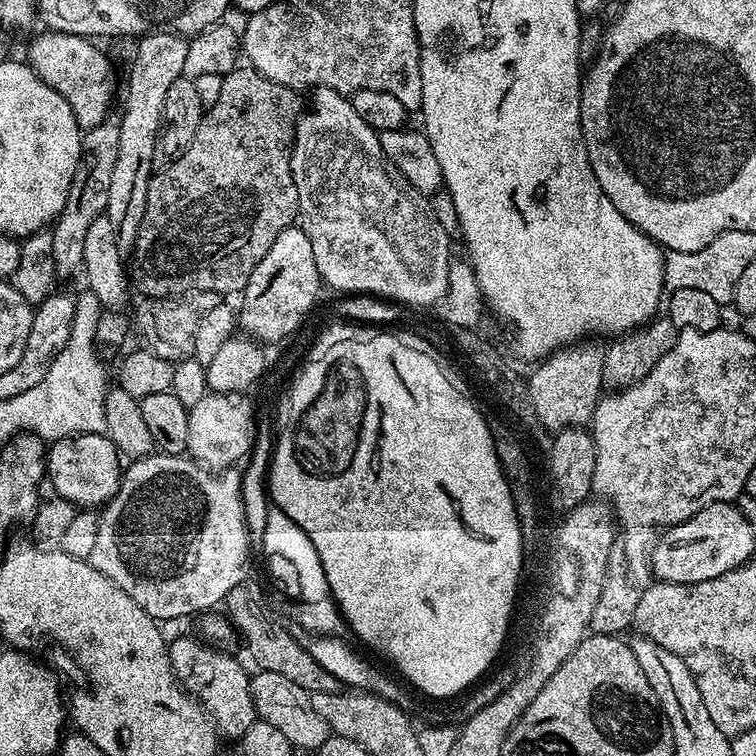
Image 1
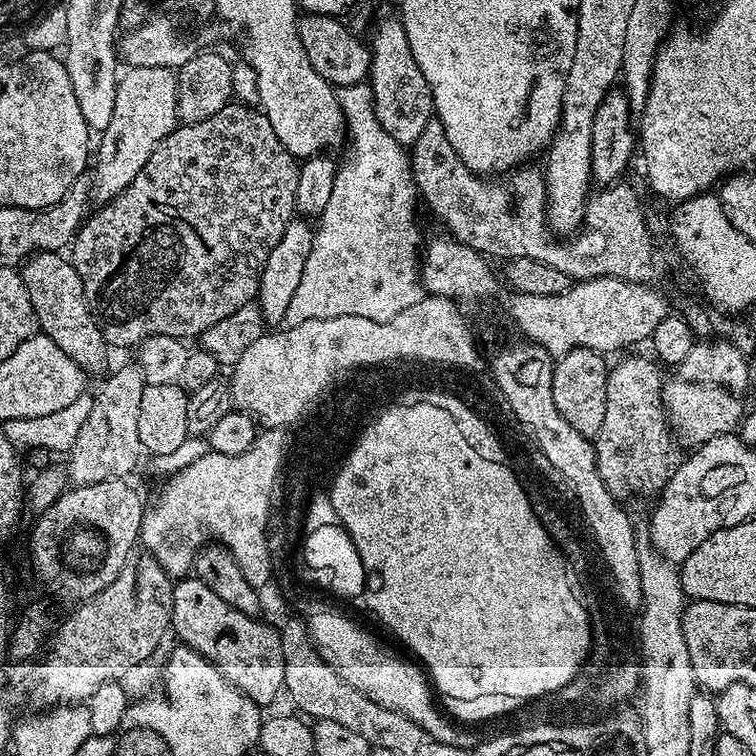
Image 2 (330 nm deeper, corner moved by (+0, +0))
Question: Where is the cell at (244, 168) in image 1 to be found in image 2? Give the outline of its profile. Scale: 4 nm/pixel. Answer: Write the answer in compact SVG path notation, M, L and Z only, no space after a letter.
M230 102L222 110L218 110L218 114L202 122L181 123L166 138L158 141L150 158L146 158L146 166L142 166L142 170L134 174L134 182L130 182L130 186L126 186L126 190L118 193L110 203L99 205L81 224L70 245L72 265L74 270L78 270L78 278L82 278L84 297L102 330L105 342L113 349L132 350L147 336L173 336L179 340L189 338L188 336L199 338L210 326L214 326L214 322L220 322L222 318L234 314L234 310L253 303L260 291L260 271L264 269L266 258L270 258L270 250L278 246L278 238L282 238L286 226L297 215L296 191L299 177L297 157L291 156L286 146L278 142L274 126L270 126L263 111L256 106Z

